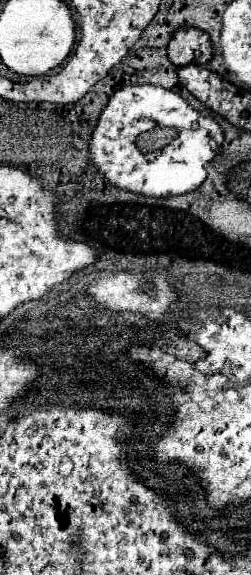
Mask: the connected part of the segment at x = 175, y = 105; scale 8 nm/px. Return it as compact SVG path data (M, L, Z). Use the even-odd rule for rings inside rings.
M128 85L118 89L102 109L88 143L88 155L90 165L94 165L110 185L148 197L170 197L200 187L206 179L204 165L212 161L220 143L220 125L212 117L192 109L180 95L156 85ZM146 129L152 130L142 133ZM138 148L144 153L154 153L144 155Z

